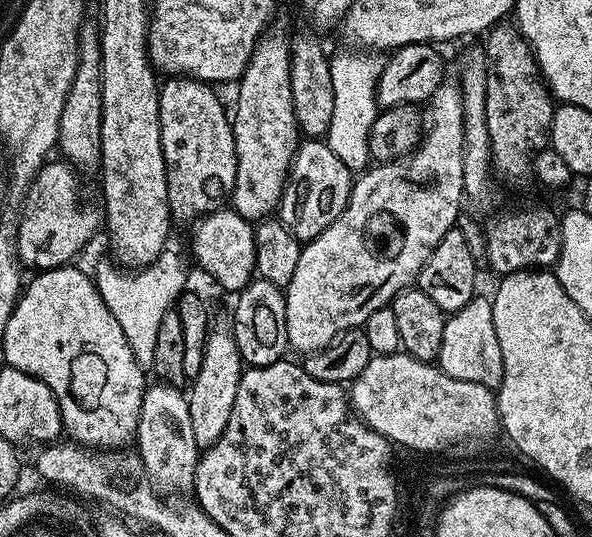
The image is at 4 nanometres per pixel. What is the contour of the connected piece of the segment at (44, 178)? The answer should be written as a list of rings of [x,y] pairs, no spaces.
[[[47,162],[43,165],[19,209],[17,249],[26,269],[66,267],[76,261],[73,259],[88,246],[89,239],[103,228],[102,209],[88,204],[81,197],[81,188],[77,185],[78,173],[68,163],[60,163]]]

